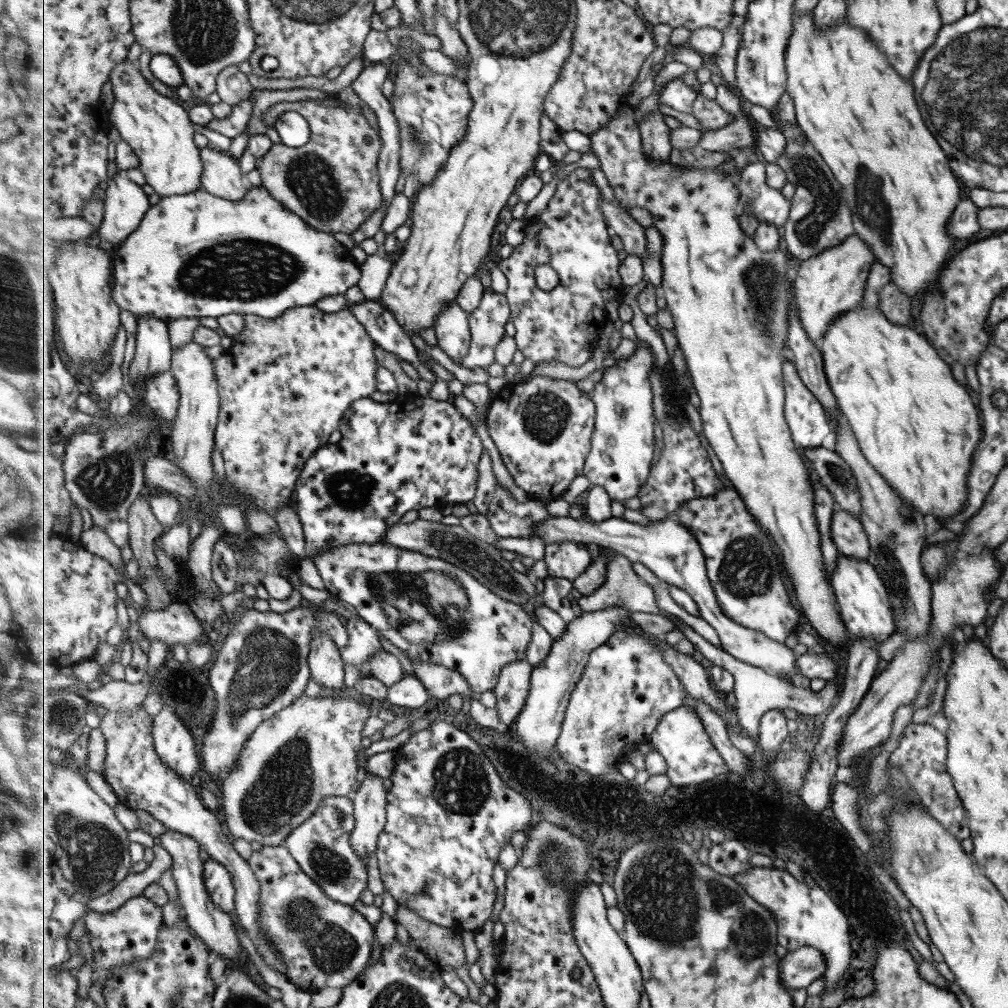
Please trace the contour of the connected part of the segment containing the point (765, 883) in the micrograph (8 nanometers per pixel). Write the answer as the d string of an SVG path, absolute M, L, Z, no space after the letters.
M753 867L750 871L735 875L734 879L756 902L771 910L771 915L778 925L779 945L788 952L799 950L802 946L810 946L824 956L826 969L821 976L824 980L822 992L837 987L851 958L847 922L843 912L833 904L833 900L813 880L813 877L804 872L803 881L801 881L786 870Z

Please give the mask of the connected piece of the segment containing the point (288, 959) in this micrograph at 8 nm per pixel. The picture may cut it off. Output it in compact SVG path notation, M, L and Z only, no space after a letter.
M257 846L248 864L261 883L261 927L267 931L272 946L282 956L286 975L293 984L304 988L309 994L315 994L317 990L327 986L345 988L367 970L375 946L375 925L367 922L367 918L354 907L333 900L301 868L287 846Z

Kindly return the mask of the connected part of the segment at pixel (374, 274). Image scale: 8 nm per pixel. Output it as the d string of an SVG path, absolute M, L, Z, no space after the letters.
M402 242L402 248L397 247L395 253L390 253L390 256L383 254L368 255L362 268L363 276L359 281L359 288L365 293L368 301L378 300L382 303L382 292L386 287L388 276L391 274L393 265L406 249L406 242Z

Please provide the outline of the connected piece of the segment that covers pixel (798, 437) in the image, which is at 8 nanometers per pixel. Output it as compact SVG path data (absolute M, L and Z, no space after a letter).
M794 362L783 363L783 382L786 390L784 409L793 440L800 449L819 448L827 444L831 436L831 426L824 408L801 382Z

